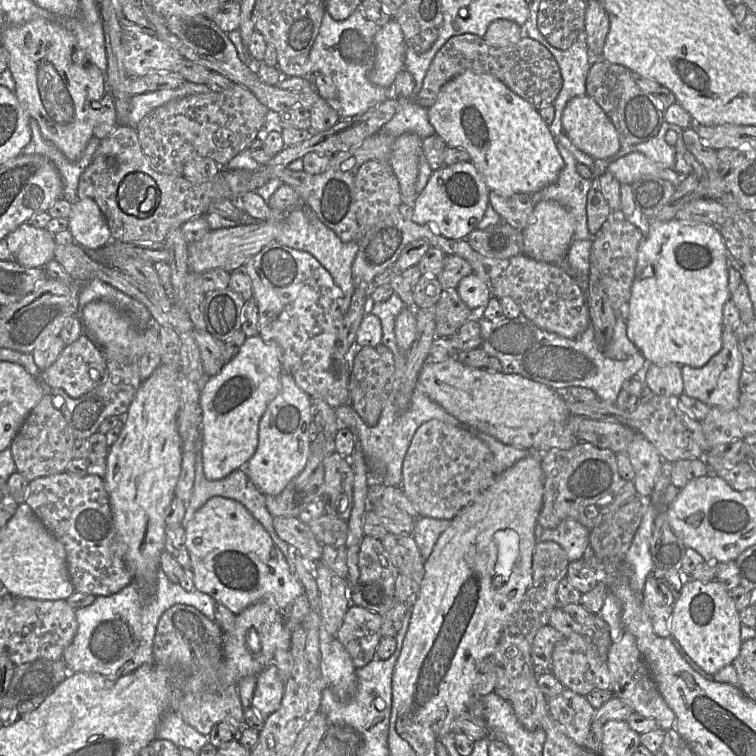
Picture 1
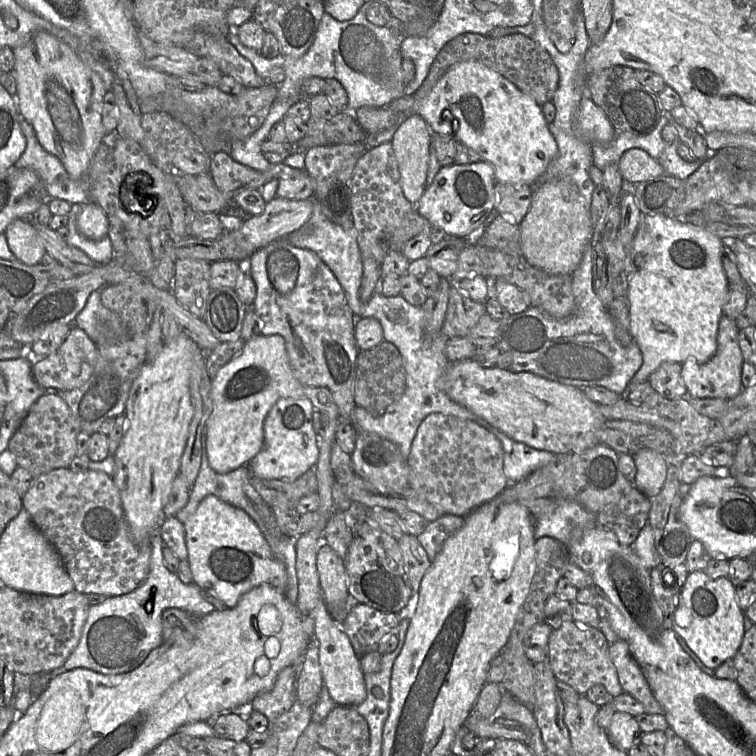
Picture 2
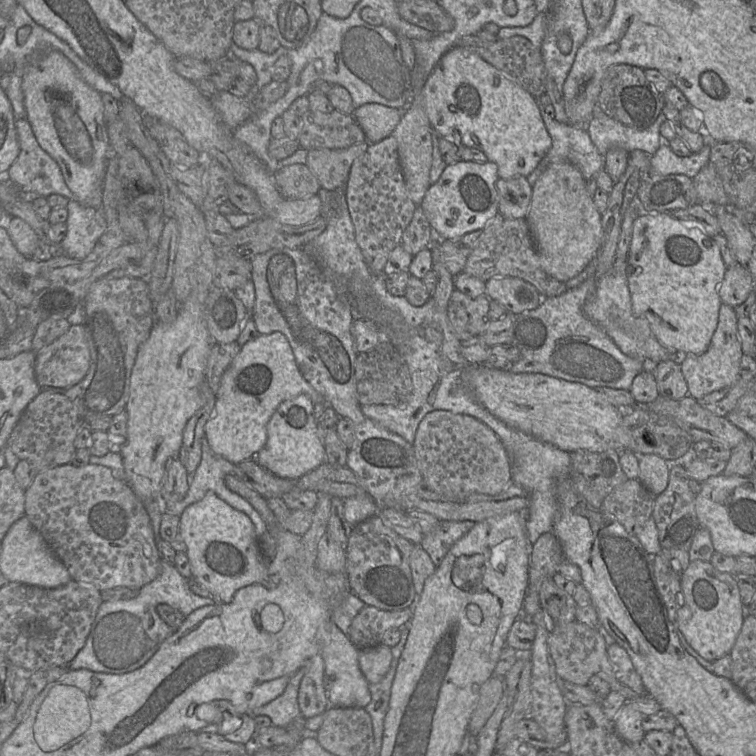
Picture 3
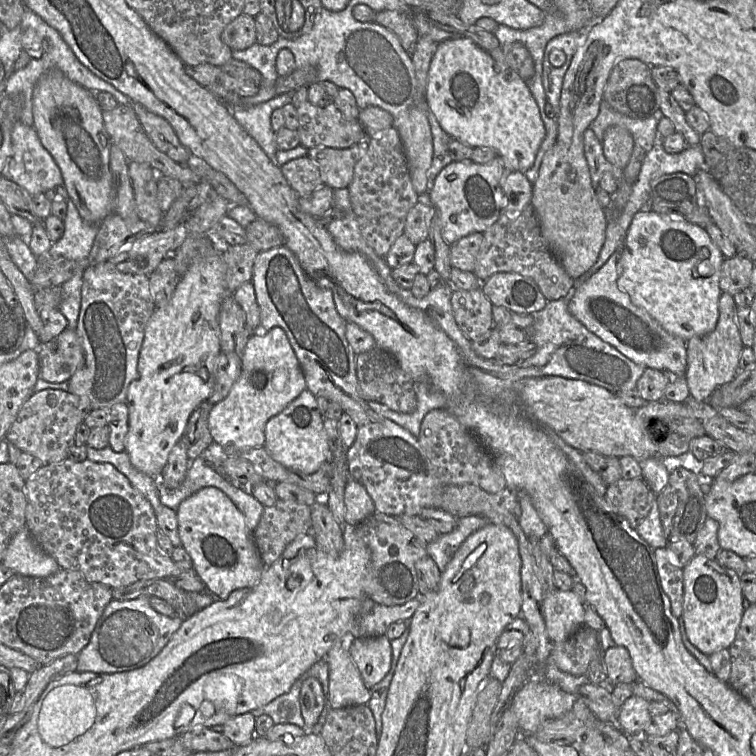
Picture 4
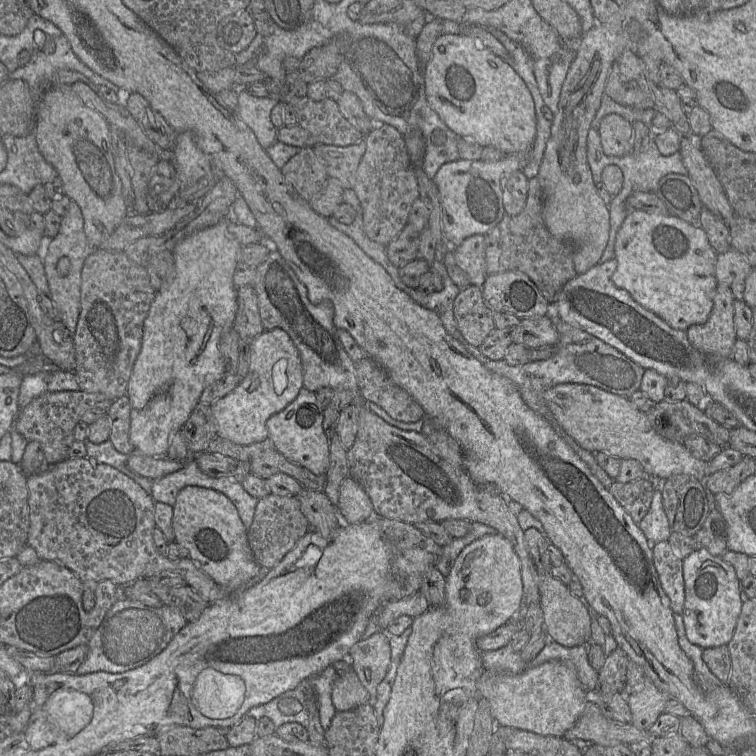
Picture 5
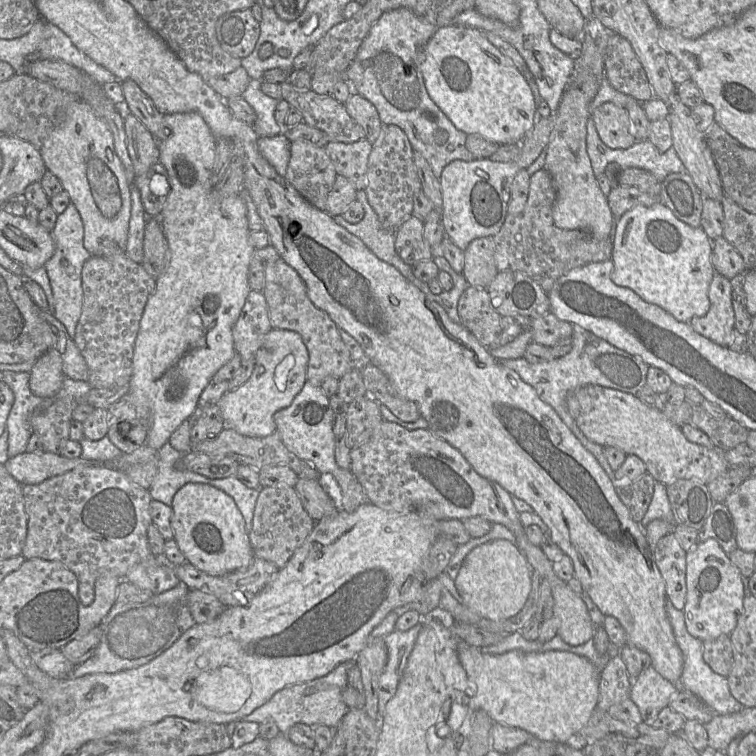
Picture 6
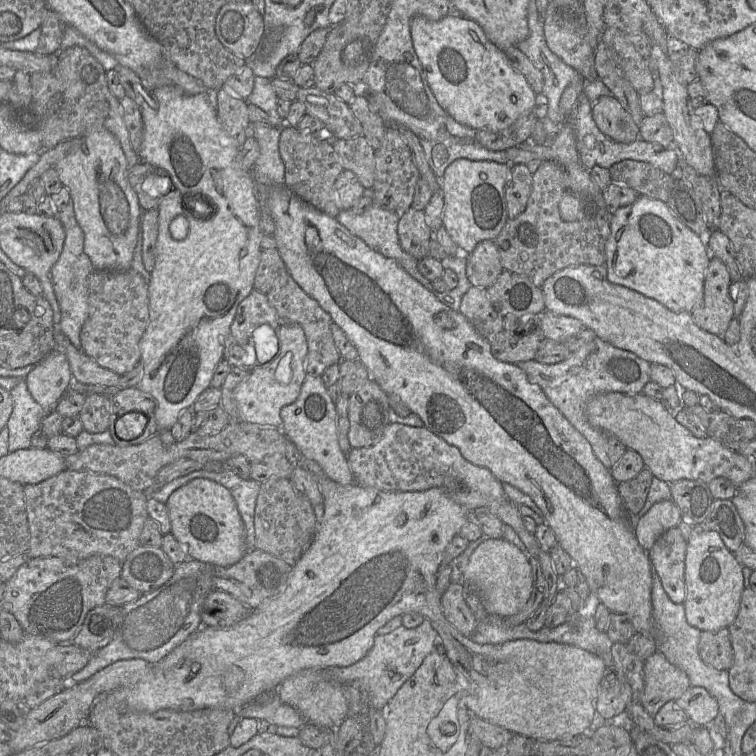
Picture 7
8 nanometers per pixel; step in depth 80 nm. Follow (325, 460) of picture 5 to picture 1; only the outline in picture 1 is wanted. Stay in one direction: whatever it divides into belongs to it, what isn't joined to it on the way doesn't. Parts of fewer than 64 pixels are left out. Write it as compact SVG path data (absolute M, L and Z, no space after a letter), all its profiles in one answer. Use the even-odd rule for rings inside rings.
M283 372L280 383L280 392L268 404L260 420L257 449L245 466L251 482L265 496L280 494L305 468L311 454L308 435L312 423L311 398L296 384L290 374Z

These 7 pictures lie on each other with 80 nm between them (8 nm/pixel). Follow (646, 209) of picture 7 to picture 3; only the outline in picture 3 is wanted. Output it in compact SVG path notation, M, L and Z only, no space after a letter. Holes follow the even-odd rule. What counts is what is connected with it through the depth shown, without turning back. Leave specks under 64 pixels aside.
M648 212L640 215L633 224L633 234L629 252L629 264L627 267L628 288L631 296L632 311L636 317L644 318L649 322L652 333L659 343L677 356L682 354L693 353L701 355L708 349L712 336L717 328L719 319L719 309L722 304L719 296L719 287L722 284L727 267L722 259L719 245L707 236L699 228L689 227L680 220L674 218L669 212Z

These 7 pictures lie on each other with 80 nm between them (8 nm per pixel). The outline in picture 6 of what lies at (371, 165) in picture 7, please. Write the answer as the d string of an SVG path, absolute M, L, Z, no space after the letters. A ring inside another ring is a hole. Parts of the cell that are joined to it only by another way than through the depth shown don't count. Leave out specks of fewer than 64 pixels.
M362 138L356 142L328 142L325 150L338 175L346 177L357 190L367 186L367 164L372 144Z

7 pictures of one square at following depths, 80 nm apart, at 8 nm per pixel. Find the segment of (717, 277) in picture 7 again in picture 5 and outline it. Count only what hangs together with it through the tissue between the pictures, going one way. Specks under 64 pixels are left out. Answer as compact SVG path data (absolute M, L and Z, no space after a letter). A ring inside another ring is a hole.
M717 284L713 308L707 322L691 325L686 330L691 345L711 363L732 358L732 349L737 339L733 302L730 287Z

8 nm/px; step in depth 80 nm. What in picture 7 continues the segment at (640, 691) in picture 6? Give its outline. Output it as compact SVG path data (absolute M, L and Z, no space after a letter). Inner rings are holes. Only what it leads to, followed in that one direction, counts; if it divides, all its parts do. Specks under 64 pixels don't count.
M658 650L644 662L643 674L644 689L640 703L646 712L652 716L654 716L667 701L676 700L690 687L687 674L671 664L664 654Z

